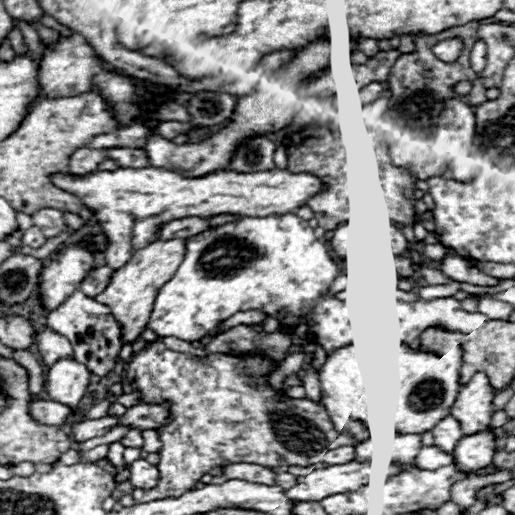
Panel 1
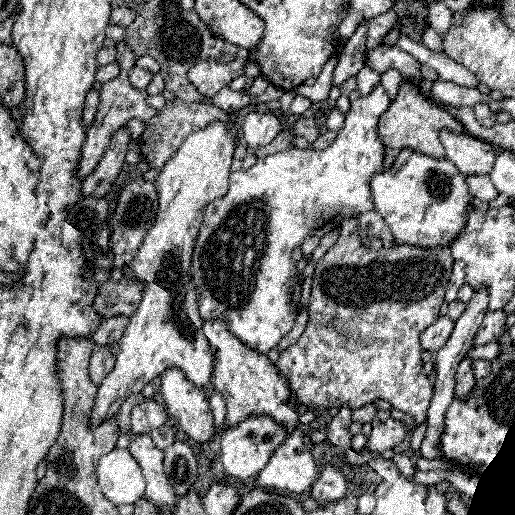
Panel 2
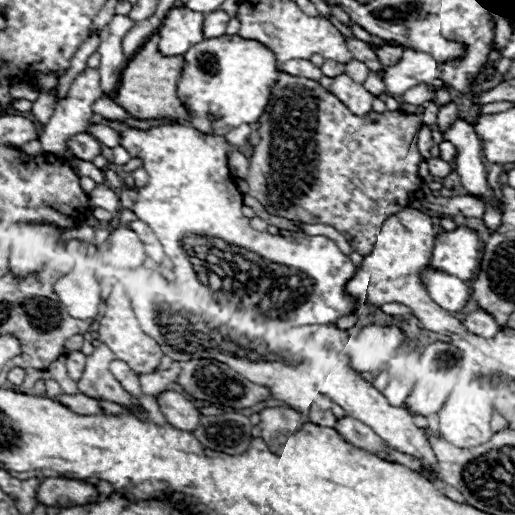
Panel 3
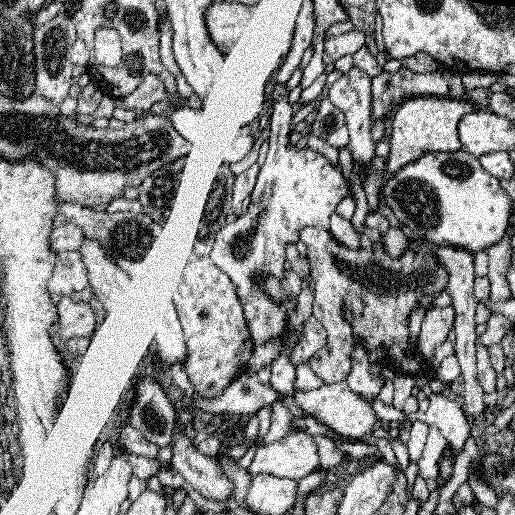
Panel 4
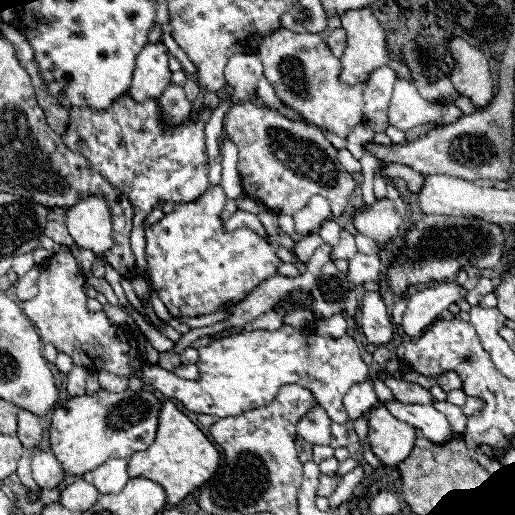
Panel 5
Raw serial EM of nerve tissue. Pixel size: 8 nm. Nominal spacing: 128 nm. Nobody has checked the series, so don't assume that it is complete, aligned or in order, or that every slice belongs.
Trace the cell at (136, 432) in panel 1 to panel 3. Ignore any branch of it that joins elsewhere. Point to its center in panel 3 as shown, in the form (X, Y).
(424, 140)

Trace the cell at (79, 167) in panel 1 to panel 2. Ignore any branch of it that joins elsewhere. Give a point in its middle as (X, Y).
(100, 360)

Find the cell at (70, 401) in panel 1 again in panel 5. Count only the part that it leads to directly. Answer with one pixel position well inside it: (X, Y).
(152, 74)

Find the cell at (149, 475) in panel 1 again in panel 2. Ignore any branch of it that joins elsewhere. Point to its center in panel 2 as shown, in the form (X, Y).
(389, 434)

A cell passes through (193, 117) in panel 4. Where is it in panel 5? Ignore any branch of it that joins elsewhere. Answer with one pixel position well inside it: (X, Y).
(423, 308)

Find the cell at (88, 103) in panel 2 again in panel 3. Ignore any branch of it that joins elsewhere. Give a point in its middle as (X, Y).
(78, 404)

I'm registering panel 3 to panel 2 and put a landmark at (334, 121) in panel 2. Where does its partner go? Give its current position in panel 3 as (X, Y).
(127, 169)

